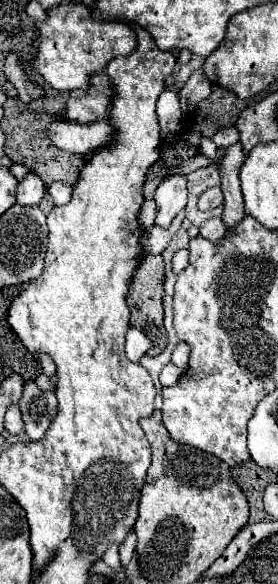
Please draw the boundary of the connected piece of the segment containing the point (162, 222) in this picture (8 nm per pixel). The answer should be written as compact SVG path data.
M168 176L166 180L162 180L154 194L154 200L158 206L154 224L160 228L170 228L170 224L178 216L178 212L184 210L186 196L188 196L188 190L186 190L184 176Z

